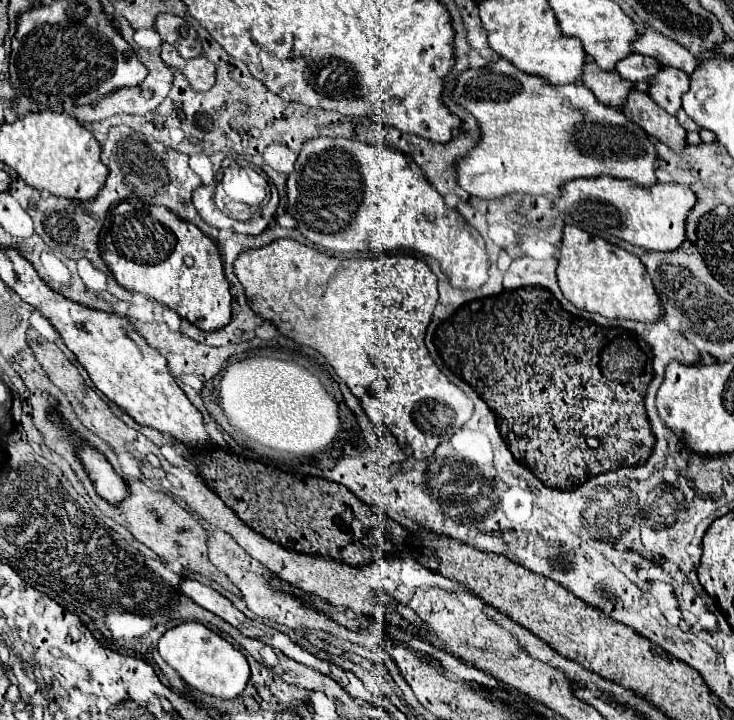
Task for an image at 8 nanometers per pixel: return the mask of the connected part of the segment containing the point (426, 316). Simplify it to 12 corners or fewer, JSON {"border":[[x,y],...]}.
{"border":[[283,238],[241,252],[251,310],[321,352],[407,456],[473,400],[423,342],[437,276]]}

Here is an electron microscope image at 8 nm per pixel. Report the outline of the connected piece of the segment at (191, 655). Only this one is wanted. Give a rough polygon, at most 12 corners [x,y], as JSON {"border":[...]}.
{"border":[[199,622],[159,640],[189,686],[235,698],[249,680],[245,654]]}

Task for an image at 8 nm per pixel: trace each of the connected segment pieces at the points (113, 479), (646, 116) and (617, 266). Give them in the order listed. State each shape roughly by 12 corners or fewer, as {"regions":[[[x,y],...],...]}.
{"regions":[[[91,446],[77,456],[95,490],[109,502],[127,494],[125,480]],[[633,90],[623,114],[673,152],[687,130],[645,92]],[[563,228],[557,280],[577,308],[655,322],[641,260]]]}

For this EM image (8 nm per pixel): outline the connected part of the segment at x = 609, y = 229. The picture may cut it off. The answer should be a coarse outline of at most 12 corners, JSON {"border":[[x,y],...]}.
{"border":[[599,176],[555,208],[633,246],[673,252],[697,194]]}

